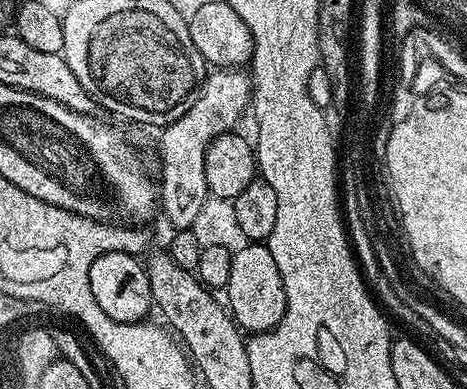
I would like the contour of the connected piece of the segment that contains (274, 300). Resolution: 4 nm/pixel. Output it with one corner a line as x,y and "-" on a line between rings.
251,241
243,246
247,247
233,254
233,269
229,269
229,281
225,288
226,306
231,318
244,332
274,331
287,312
285,285
281,281
277,261
273,261
273,253
269,253
266,242

